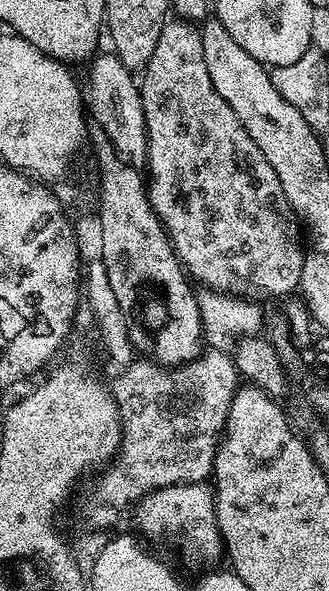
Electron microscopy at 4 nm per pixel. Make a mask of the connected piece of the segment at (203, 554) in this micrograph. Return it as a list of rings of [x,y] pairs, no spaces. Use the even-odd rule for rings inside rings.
[[[208,483],[172,484],[148,492],[137,501],[135,511],[137,513],[133,520],[137,523],[136,531],[150,545],[166,544],[167,547],[174,548],[181,555],[182,562],[193,568],[204,569],[216,565],[213,563],[220,556],[222,559],[223,541],[217,525],[217,501],[214,500],[212,487]]]

